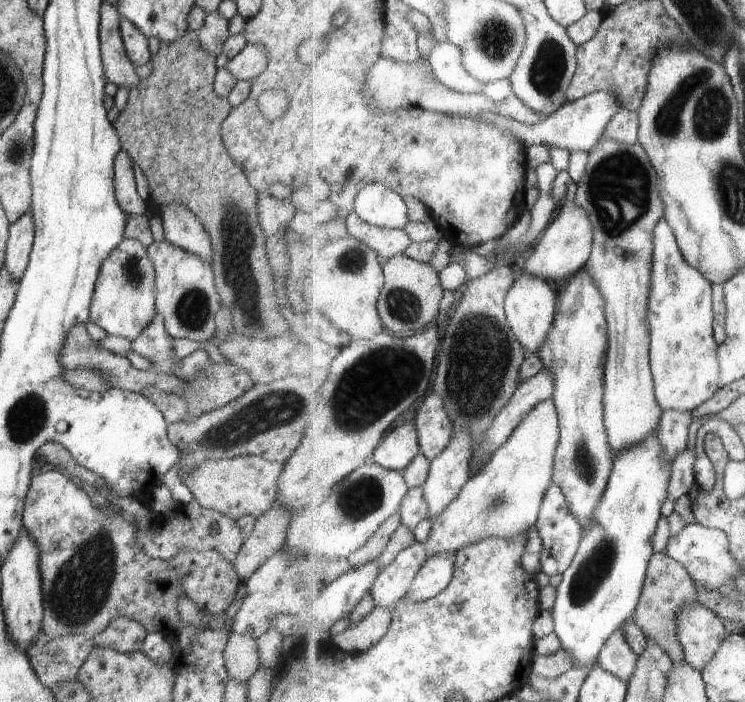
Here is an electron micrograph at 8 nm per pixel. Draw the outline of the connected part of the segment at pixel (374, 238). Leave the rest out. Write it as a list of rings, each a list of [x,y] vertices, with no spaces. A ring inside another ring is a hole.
[[[356,211],[346,218],[339,230],[374,248],[383,261],[404,254],[413,243],[412,236],[406,229],[384,228],[370,224],[362,220]]]

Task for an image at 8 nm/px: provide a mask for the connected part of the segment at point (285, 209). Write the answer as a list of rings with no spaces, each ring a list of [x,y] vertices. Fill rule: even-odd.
[[[259,193],[257,200],[258,220],[266,238],[285,232],[296,214],[295,200],[282,201],[267,193]]]

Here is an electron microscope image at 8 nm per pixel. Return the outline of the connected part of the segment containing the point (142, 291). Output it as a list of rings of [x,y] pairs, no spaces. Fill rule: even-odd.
[[[124,239],[102,262],[94,294],[90,302],[89,320],[98,324],[106,334],[134,342],[136,336],[152,324],[156,316],[154,296],[154,264],[147,246],[136,239]]]

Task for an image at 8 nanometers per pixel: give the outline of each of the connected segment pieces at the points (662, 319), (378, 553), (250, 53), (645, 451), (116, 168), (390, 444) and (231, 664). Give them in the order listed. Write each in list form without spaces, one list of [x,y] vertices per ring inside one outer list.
[[[660,220],[654,239],[654,284],[648,306],[652,334],[652,368],[657,397],[664,410],[694,410],[712,400],[722,386],[720,344],[716,340],[716,310],[712,282],[688,264],[668,220]]]
[[[398,512],[396,516],[392,516],[392,518],[378,530],[377,534],[370,539],[370,542],[366,544],[364,548],[360,548],[358,552],[354,552],[354,554],[350,556],[349,560],[352,566],[370,564],[370,562],[381,558],[382,554],[384,554],[384,550],[388,548],[388,544],[390,544],[393,536],[398,532],[402,524],[403,514]]]
[[[247,44],[240,54],[229,59],[224,70],[228,70],[236,80],[250,80],[266,68],[268,56],[262,44]]]
[[[660,430],[654,438],[648,438],[640,446],[634,446],[615,457],[615,466],[608,491],[602,504],[596,510],[594,526],[590,526],[583,534],[579,552],[572,566],[563,574],[564,582],[558,589],[558,600],[554,610],[555,633],[562,640],[562,646],[572,658],[575,668],[590,668],[598,660],[600,651],[606,646],[609,638],[614,636],[618,628],[622,628],[633,619],[640,600],[644,594],[644,587],[648,580],[651,560],[656,553],[654,540],[658,536],[658,527],[664,518],[664,504],[668,502],[668,487],[675,468],[664,460],[664,448],[660,442]]]
[[[124,150],[116,155],[113,162],[114,194],[122,212],[132,215],[144,215],[147,202],[136,191],[133,162]]]
[[[416,420],[394,429],[375,452],[372,462],[388,470],[406,470],[422,452]]]
[[[230,632],[224,649],[224,662],[229,677],[247,684],[260,667],[258,652],[256,637]]]

